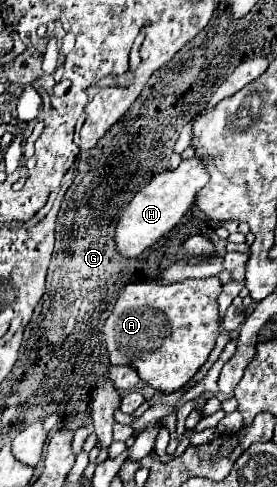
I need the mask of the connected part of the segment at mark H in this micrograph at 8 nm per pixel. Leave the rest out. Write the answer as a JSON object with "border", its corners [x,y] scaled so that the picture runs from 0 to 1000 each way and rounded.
{"border":[[[711,318],[675,331],[653,331],[653,339],[632,351],[588,351],[567,363],[552,363],[545,376],[473,409],[466,425],[444,433],[444,441],[415,462],[408,491],[415,491],[422,520],[451,532],[487,532],[502,528],[502,515],[552,507],[661,450],[675,429],[704,413],[704,396],[726,384],[740,384],[747,372],[755,372],[747,347],[733,343]]]}

